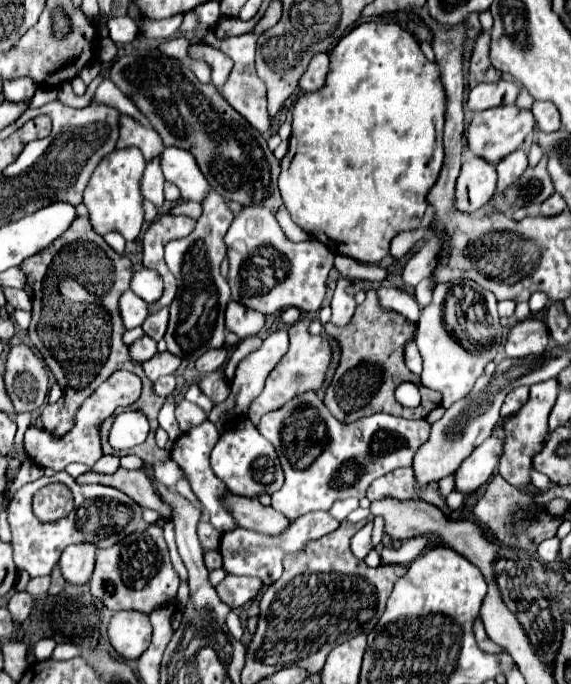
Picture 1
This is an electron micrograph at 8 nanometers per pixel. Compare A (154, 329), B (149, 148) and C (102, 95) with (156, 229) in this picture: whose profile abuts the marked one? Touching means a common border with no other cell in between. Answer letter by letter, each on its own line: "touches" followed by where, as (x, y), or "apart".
A: touches (157, 309)
B: apart
C: apart

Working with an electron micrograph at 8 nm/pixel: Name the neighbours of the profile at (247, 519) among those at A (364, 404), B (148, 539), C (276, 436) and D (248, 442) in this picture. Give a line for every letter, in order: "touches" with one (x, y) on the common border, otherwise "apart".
A: apart
B: apart
C: touches (280, 512)
D: touches (244, 496)

